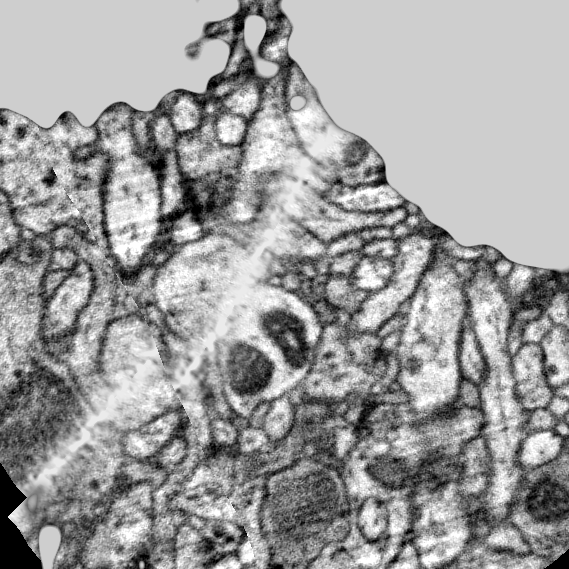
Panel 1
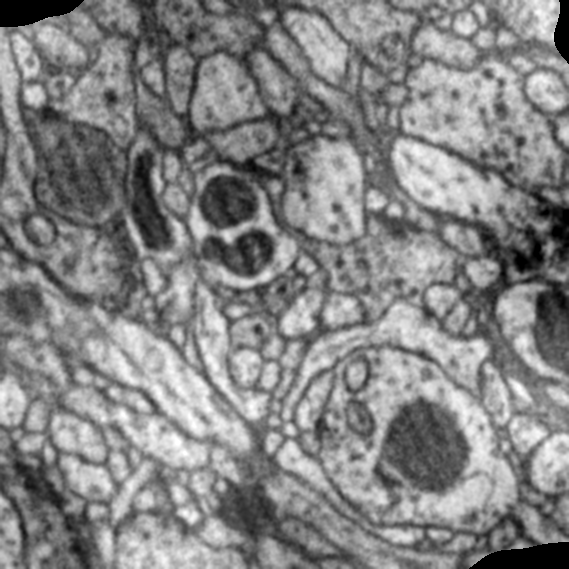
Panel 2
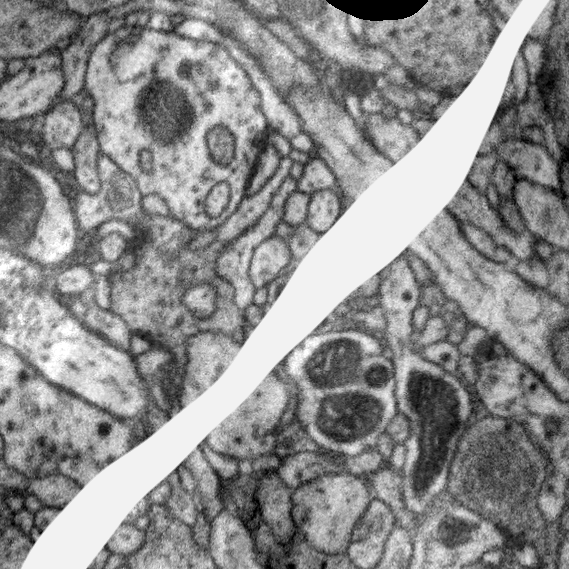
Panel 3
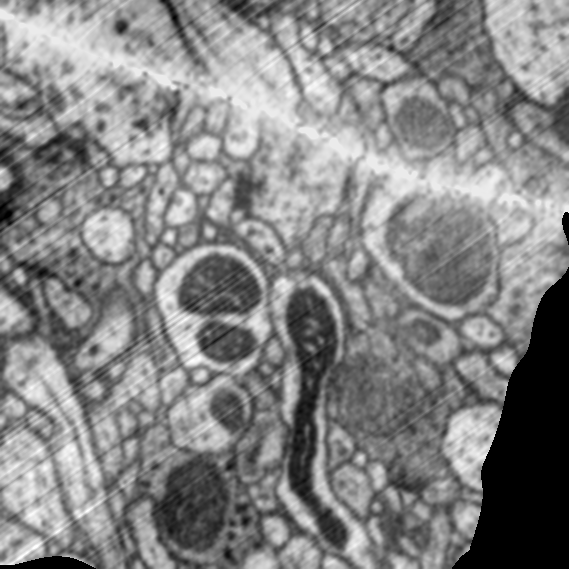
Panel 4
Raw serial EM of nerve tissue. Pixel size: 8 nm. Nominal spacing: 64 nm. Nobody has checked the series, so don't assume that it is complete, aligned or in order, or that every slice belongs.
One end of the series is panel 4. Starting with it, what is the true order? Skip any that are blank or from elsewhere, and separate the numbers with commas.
4, 3, 2, 1

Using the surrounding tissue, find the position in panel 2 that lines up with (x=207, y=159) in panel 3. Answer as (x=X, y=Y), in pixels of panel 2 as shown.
(x=374, y=409)

